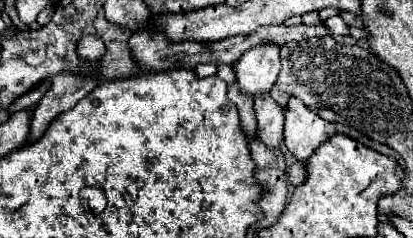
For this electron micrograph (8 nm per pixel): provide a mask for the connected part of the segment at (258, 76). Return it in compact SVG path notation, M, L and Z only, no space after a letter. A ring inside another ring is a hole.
M252 47L236 65L236 83L242 95L256 99L266 97L280 73L280 47Z

